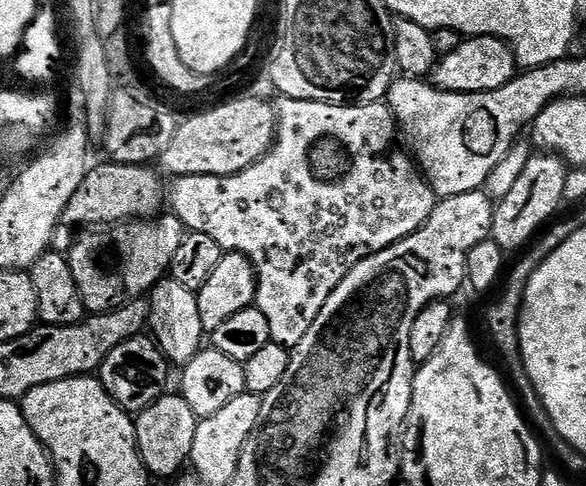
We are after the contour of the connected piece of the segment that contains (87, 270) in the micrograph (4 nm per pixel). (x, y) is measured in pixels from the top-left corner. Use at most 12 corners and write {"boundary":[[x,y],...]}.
{"boundary":[[175,213],[77,236],[66,256],[85,310],[165,280]]}

